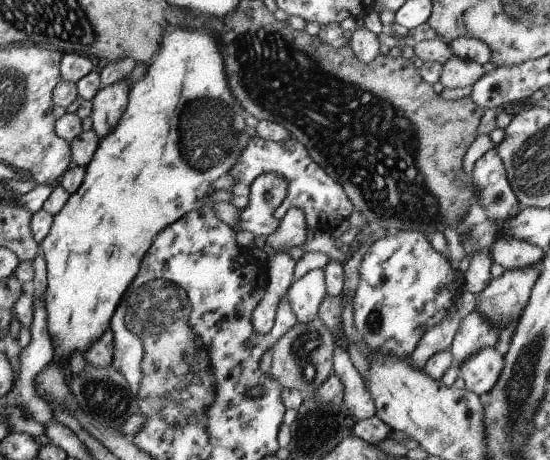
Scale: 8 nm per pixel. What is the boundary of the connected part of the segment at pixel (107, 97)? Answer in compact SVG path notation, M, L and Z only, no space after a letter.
M120 80L120 82L98 89L96 96L92 98L89 117L92 132L98 136L98 140L110 134L114 126L118 124L120 116L126 110L129 87L128 81Z

